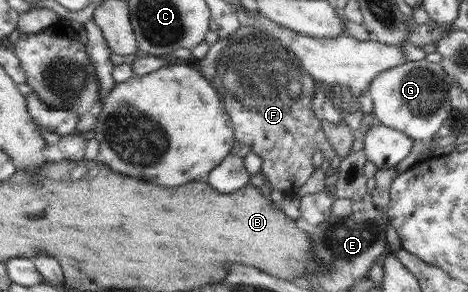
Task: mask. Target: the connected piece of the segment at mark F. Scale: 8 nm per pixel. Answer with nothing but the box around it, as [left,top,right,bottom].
[191,25,335,195]

